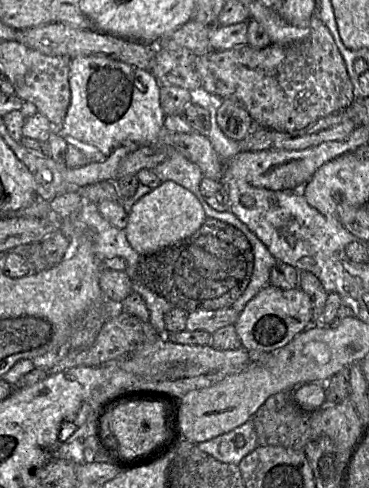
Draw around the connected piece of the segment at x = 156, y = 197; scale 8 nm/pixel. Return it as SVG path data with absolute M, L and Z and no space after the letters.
M164 181L134 204L124 229L132 248L139 255L147 255L191 236L206 219L195 194L174 181Z

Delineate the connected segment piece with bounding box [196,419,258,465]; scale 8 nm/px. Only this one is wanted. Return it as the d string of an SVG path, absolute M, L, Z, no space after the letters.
M253 420L208 441L196 443L197 447L216 460L238 465L240 461L258 447Z

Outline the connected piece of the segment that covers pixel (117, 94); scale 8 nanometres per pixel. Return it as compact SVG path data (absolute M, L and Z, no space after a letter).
M87 55L71 58L69 70L70 104L62 123L63 135L97 147L105 155L118 146L147 146L157 144L164 131L165 114L160 106L161 83L153 72L109 58Z

